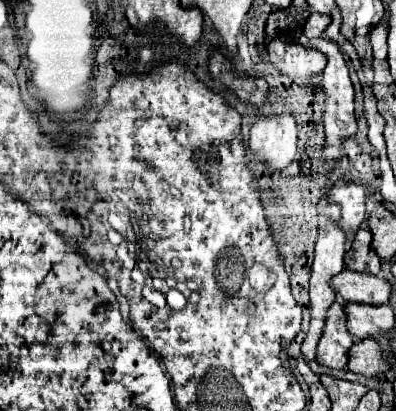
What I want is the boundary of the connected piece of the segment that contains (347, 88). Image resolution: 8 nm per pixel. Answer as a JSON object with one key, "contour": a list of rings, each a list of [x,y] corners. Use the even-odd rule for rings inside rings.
{"contour":[[[313,38],[313,40],[303,40],[303,46],[315,48],[327,56],[327,66],[321,76],[321,90],[325,94],[325,108],[323,108],[323,124],[325,124],[325,136],[327,136],[325,156],[329,160],[337,160],[341,142],[357,132],[357,122],[355,122],[355,114],[353,114],[353,86],[349,80],[349,72],[347,72],[343,54],[335,42],[327,40],[327,38]]]}

